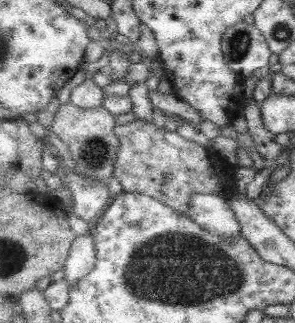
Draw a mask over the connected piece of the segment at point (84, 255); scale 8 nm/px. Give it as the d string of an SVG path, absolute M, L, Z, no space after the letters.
M87 232L82 236L76 236L64 268L65 280L73 285L83 277L90 275L97 266L97 254L95 240L91 233Z

